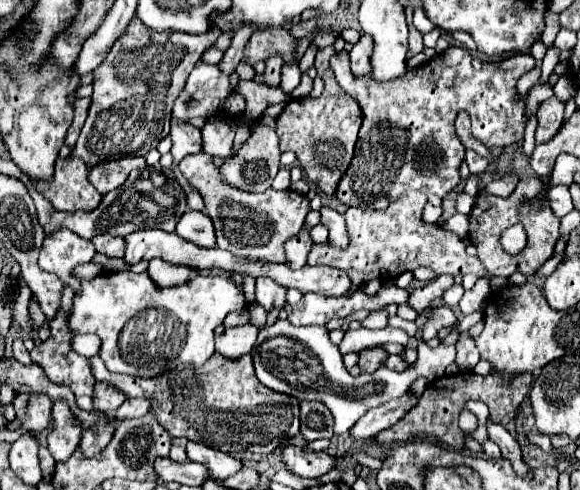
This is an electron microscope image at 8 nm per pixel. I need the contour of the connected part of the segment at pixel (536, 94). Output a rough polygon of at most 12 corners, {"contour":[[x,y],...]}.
{"contour":[[536,83],[526,97],[526,113],[536,113],[538,105],[552,97],[552,87]]}

